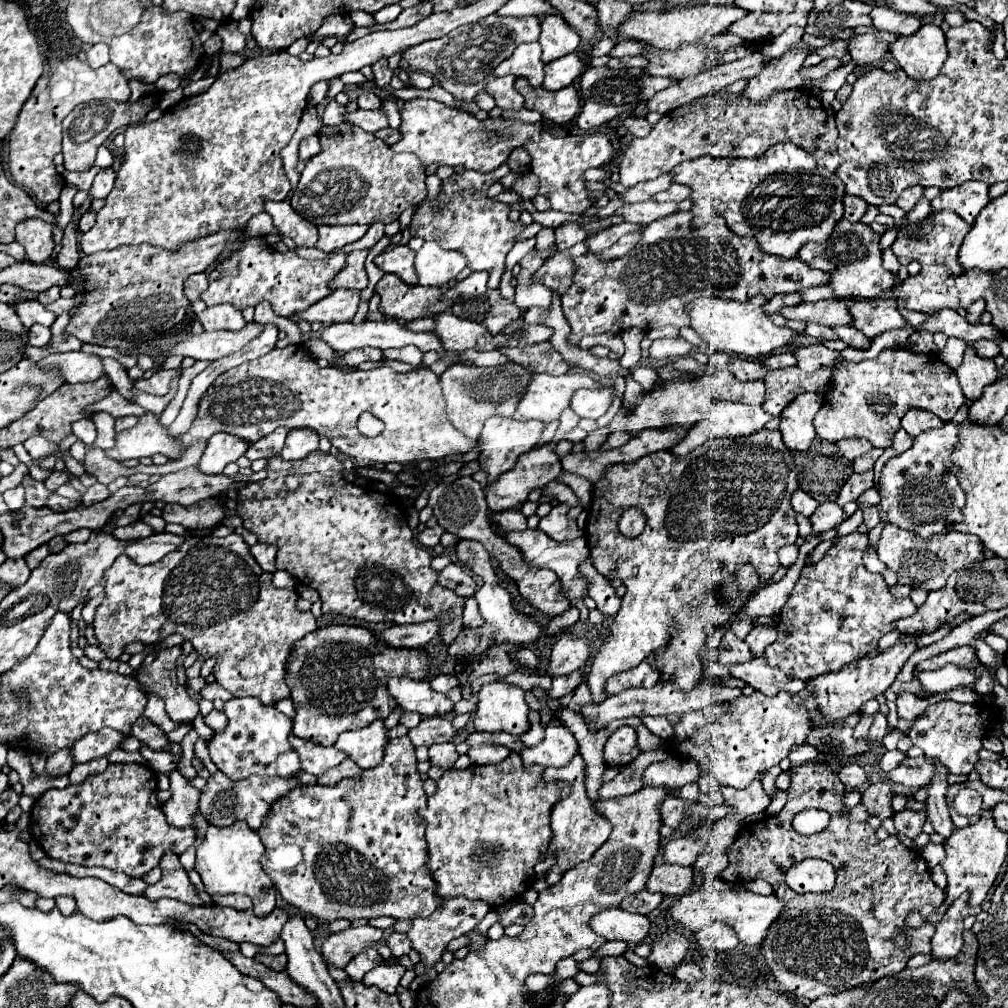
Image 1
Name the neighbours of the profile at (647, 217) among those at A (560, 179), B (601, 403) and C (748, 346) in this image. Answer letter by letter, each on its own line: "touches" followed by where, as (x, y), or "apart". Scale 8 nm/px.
A: apart
B: apart
C: apart

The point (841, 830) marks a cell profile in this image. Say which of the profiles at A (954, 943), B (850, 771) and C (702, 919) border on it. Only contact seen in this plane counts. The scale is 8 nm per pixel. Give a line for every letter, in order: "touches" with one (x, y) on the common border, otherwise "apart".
A: touches (931, 940)
B: touches (842, 781)
C: touches (775, 919)

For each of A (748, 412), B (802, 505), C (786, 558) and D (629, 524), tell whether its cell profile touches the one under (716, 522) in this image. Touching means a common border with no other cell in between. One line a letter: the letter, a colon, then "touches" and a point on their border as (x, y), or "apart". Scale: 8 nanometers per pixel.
A: touches (718, 436)
B: touches (790, 502)
C: touches (779, 549)
D: touches (620, 518)

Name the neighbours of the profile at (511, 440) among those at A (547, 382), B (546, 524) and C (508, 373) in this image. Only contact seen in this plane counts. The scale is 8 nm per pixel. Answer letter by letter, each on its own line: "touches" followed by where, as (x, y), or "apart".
A: touches (529, 419)
B: apart
C: touches (490, 417)

